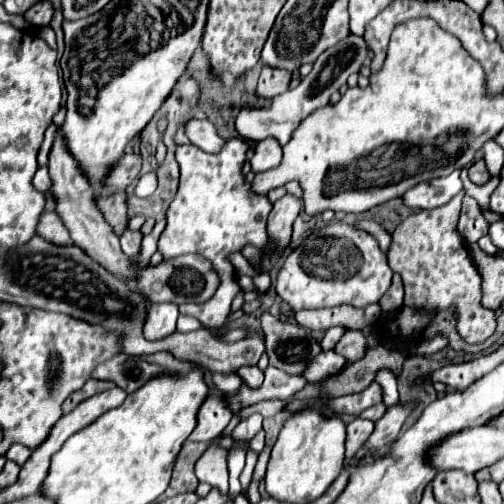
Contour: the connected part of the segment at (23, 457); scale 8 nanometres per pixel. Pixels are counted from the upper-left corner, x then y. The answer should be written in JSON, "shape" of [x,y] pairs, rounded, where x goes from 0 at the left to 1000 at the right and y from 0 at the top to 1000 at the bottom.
{"shape":[[[26,879],[26,883],[22,883],[22,891],[14,895],[14,911],[34,915],[38,923],[46,923],[46,919],[54,915],[54,907],[58,907],[58,903],[62,903],[58,887],[50,887],[50,883],[42,883],[42,879]]]}

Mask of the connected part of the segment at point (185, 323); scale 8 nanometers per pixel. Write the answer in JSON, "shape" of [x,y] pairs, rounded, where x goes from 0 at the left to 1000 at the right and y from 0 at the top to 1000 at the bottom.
{"shape":[[[357,623],[357,627],[353,629],[349,655],[353,659],[369,661],[391,655],[397,649],[399,649],[399,641],[389,631],[373,625]]]}

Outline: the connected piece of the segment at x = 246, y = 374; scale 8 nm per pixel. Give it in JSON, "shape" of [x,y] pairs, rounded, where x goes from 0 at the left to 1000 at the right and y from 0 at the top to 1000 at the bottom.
{"shape":[[[502,724],[502,728],[478,728],[478,736],[470,736],[470,744],[474,744],[494,768],[514,768],[514,764],[522,760],[522,752],[526,752],[526,740],[522,740],[510,724]]]}

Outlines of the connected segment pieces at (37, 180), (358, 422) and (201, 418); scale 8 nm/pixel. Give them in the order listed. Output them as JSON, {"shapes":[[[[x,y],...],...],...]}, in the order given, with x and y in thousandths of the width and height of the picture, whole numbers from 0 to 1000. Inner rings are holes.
{"shapes":[[[[77,331],[77,335],[73,335],[73,343],[69,343],[69,351],[65,351],[65,371],[73,371],[73,379],[81,379],[81,383],[97,379],[101,355],[97,355],[97,343],[93,343],[89,331]]],[[[716,827],[700,831],[688,843],[688,899],[685,899],[688,911],[696,911],[724,883],[724,875],[740,859],[740,851],[744,851],[744,839],[732,831],[716,831]]],[[[411,788],[391,819],[391,847],[375,863],[375,875],[415,875],[442,859],[454,843],[462,819],[454,815],[450,800],[435,788]]]]}

